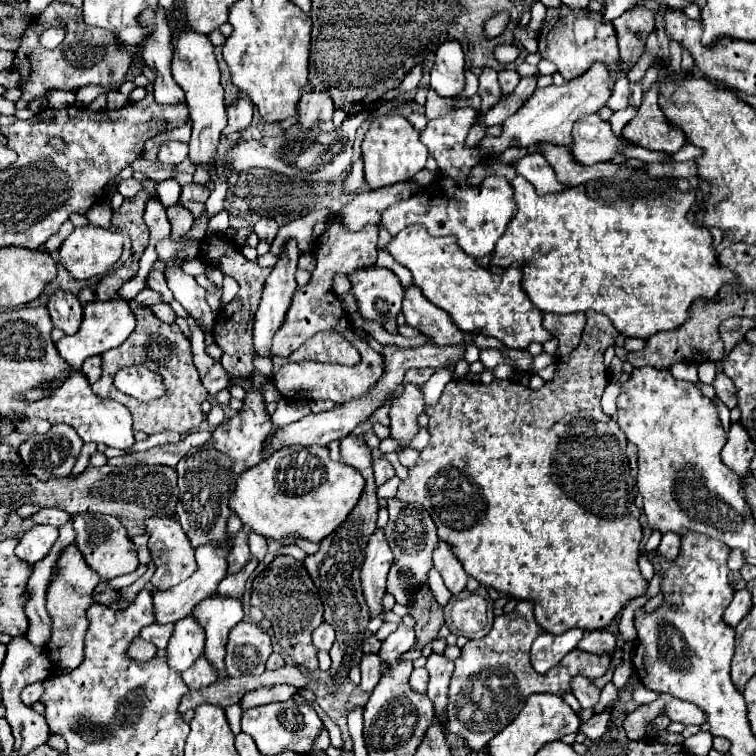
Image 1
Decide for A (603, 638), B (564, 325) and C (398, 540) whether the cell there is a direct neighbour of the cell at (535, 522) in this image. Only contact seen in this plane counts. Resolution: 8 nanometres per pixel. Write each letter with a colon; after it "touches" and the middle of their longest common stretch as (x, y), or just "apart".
A: touches (595, 629)
B: touches (579, 340)
C: touches (424, 510)

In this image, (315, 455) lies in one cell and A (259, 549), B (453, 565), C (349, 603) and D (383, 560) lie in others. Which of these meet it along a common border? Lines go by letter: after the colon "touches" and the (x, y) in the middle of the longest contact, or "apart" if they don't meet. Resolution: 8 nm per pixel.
A: touches (258, 533)
B: apart
C: touches (356, 501)
D: apart

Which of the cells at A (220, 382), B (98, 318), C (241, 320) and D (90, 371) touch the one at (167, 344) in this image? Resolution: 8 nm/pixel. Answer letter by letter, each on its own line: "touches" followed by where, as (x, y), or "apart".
A: touches (204, 386)
B: touches (127, 336)
C: apart
D: touches (101, 371)

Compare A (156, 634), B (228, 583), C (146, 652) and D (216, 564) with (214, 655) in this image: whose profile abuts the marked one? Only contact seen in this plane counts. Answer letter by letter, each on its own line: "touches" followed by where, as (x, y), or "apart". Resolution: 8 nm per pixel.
A: apart
B: touches (228, 597)
C: apart
D: touches (200, 601)

